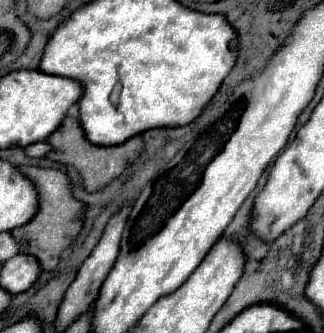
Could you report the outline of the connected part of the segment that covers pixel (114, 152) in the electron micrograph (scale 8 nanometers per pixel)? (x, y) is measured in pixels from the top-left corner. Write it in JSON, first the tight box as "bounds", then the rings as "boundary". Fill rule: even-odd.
{"bounds":[46,107,144,191],"boundary":[[[72,107],[72,111],[62,121],[62,125],[48,137],[48,143],[52,145],[52,151],[46,157],[50,161],[58,161],[58,163],[76,167],[76,171],[82,175],[86,191],[100,191],[100,189],[104,189],[110,181],[114,181],[122,171],[126,171],[134,163],[134,153],[136,153],[136,159],[138,159],[142,149],[144,149],[144,141],[142,141],[140,135],[128,139],[122,145],[114,145],[114,147],[92,145],[86,139],[84,131],[82,131],[82,127],[78,123],[78,107]]]}

